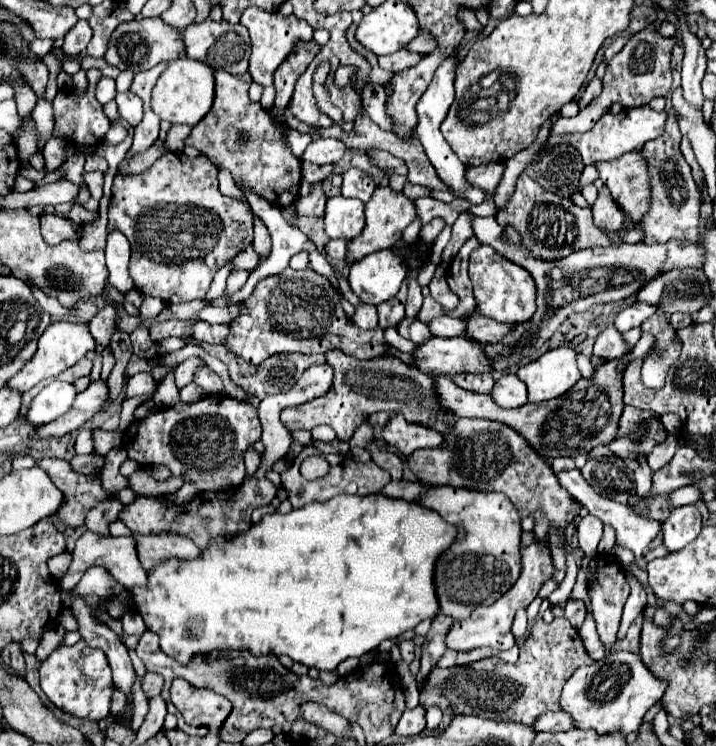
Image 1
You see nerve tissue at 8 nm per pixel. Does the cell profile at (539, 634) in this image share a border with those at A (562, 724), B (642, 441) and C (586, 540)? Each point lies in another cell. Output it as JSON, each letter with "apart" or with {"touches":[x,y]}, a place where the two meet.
{"A":{"touches":[544,713]},"B":"apart","C":"apart"}

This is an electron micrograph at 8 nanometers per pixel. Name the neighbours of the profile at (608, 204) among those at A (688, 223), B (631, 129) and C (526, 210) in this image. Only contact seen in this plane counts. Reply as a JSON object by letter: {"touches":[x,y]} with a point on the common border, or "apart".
{"A":{"touches":[620,227]},"B":"apart","C":{"touches":[594,224]}}

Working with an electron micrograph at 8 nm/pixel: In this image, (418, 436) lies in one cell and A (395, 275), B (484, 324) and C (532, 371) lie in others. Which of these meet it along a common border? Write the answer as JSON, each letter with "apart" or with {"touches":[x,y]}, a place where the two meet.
{"A":"apart","B":"apart","C":"apart"}

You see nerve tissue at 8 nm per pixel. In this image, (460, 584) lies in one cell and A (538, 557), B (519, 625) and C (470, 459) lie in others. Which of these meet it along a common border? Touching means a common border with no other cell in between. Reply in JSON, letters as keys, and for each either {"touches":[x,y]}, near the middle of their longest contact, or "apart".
{"A":{"touches":[502,595]},"B":"apart","C":{"touches":[485,491]}}

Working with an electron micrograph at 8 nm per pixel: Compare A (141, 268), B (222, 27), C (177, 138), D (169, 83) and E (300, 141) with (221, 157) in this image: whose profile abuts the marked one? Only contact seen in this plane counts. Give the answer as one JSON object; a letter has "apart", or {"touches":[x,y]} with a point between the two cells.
{"A":{"touches":[210,160]},"B":{"touches":[229,72]},"C":{"touches":[187,136]},"D":{"touches":[212,103]},"E":{"touches":[290,146]}}

